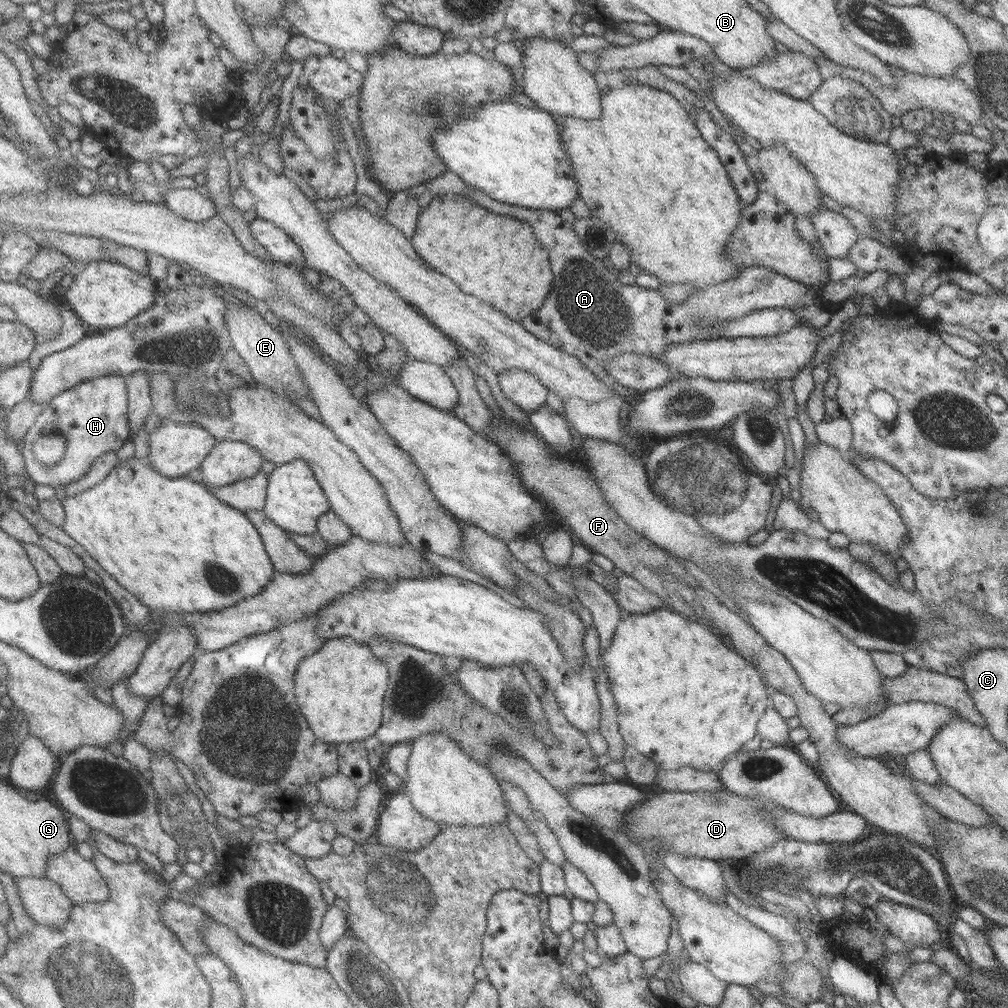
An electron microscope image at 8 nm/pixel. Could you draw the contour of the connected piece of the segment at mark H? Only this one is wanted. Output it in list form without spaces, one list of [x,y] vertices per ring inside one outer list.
[[[112,375],[112,376],[104,376],[97,379],[91,379],[90,381],[85,381],[66,392],[63,392],[60,396],[56,397],[51,403],[48,404],[46,410],[44,410],[44,414],[41,414],[40,418],[36,425],[30,429],[29,435],[25,438],[25,447],[23,450],[25,451],[27,468],[29,474],[36,482],[36,484],[48,485],[51,487],[64,486],[65,488],[74,484],[74,482],[78,482],[85,478],[90,470],[94,468],[94,462],[97,462],[104,454],[110,454],[110,452],[118,452],[126,442],[132,440],[132,429],[130,424],[130,409],[131,409],[131,400],[129,393],[129,378],[122,375]]]

